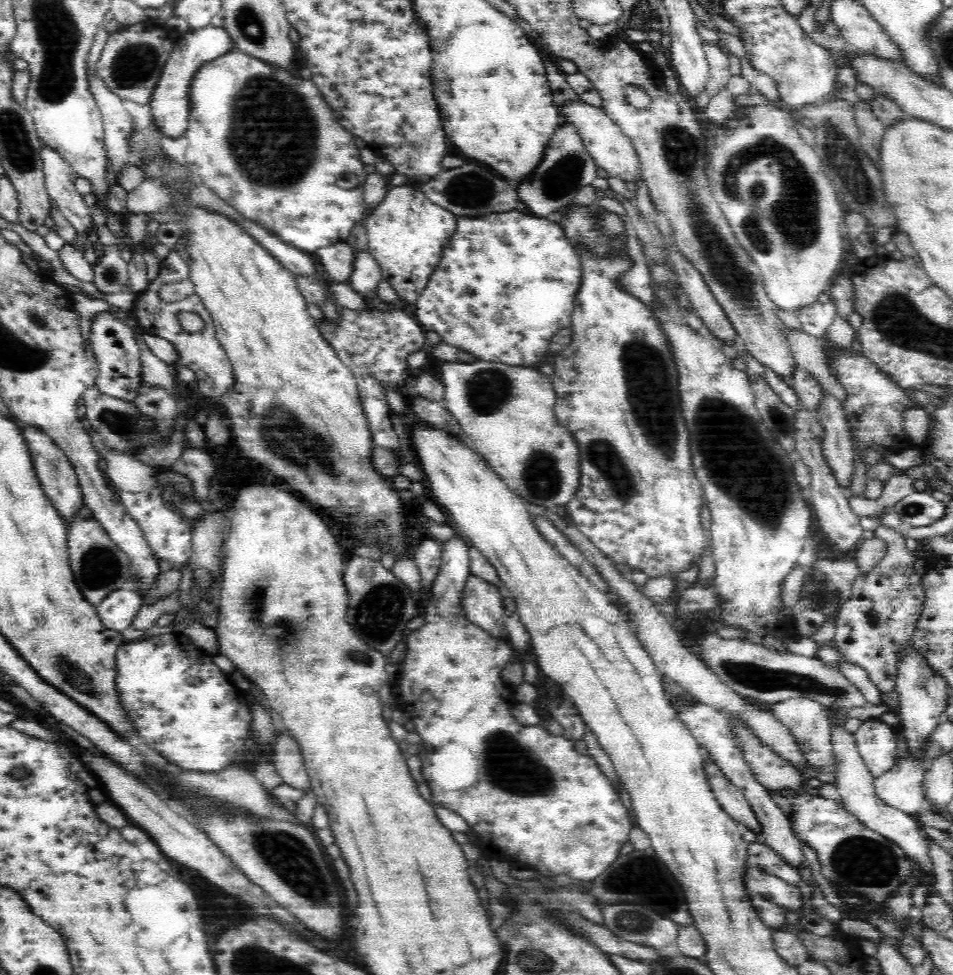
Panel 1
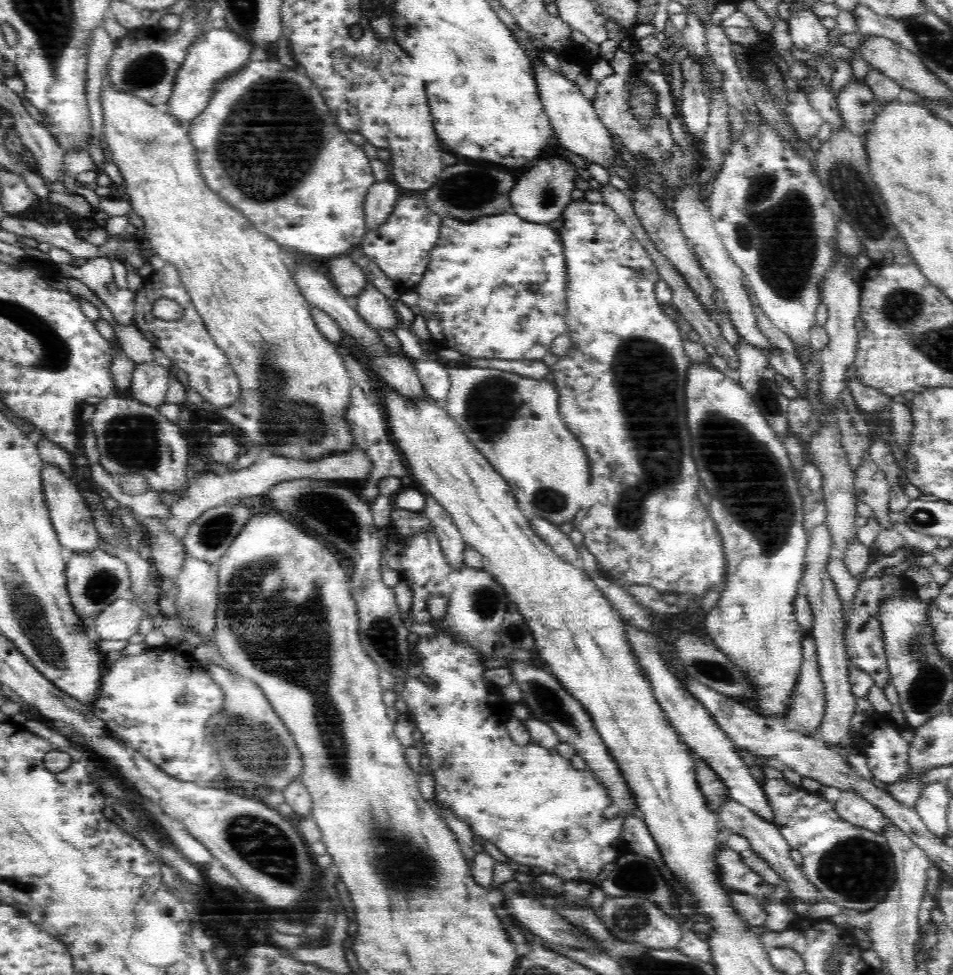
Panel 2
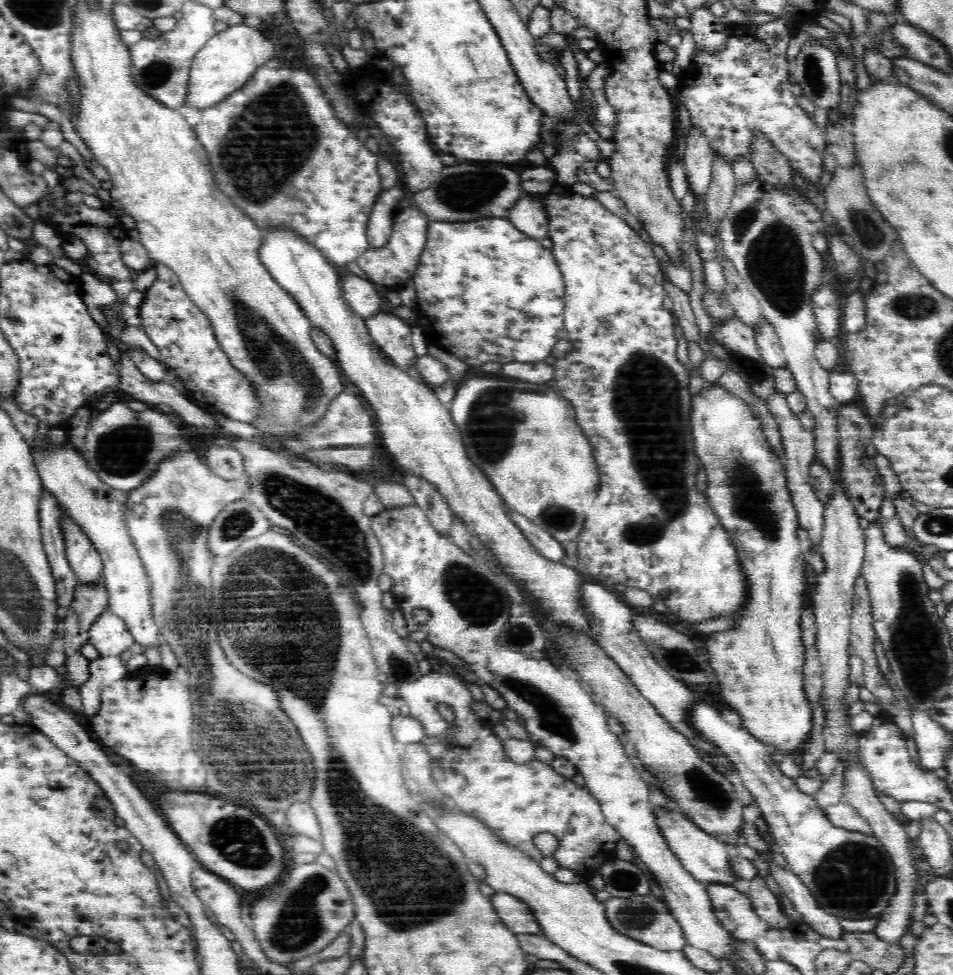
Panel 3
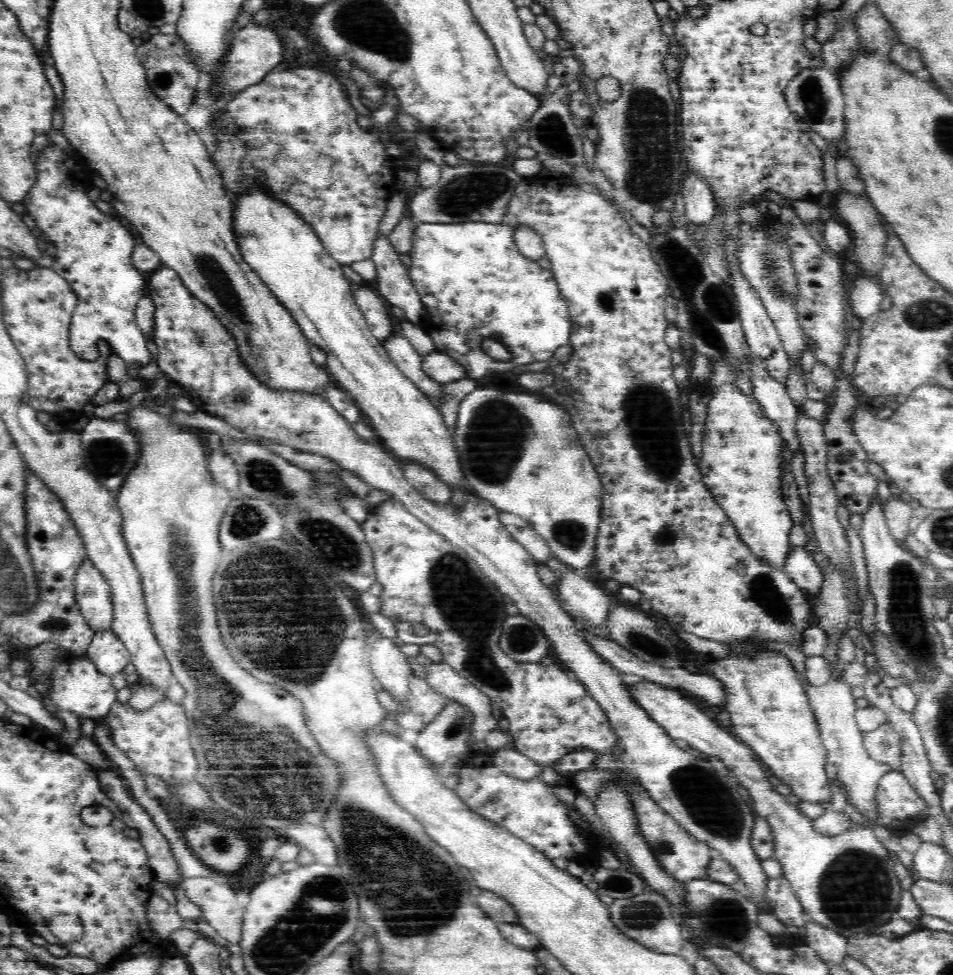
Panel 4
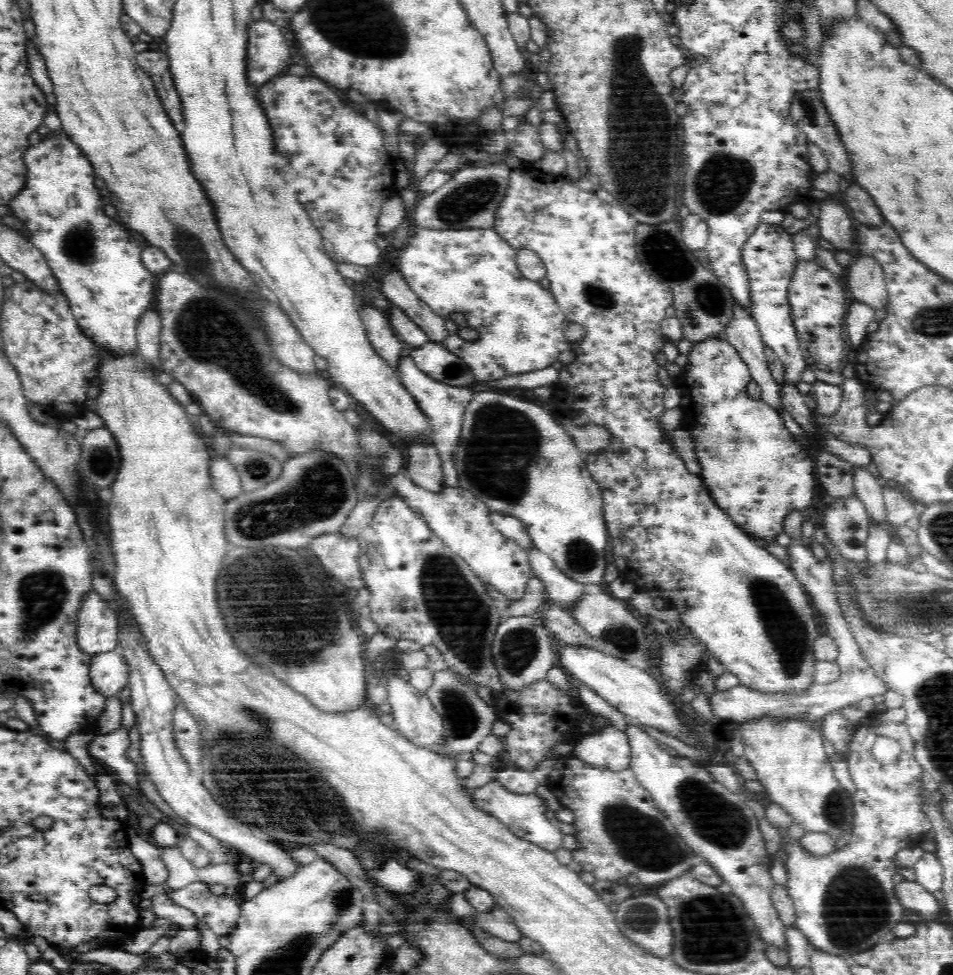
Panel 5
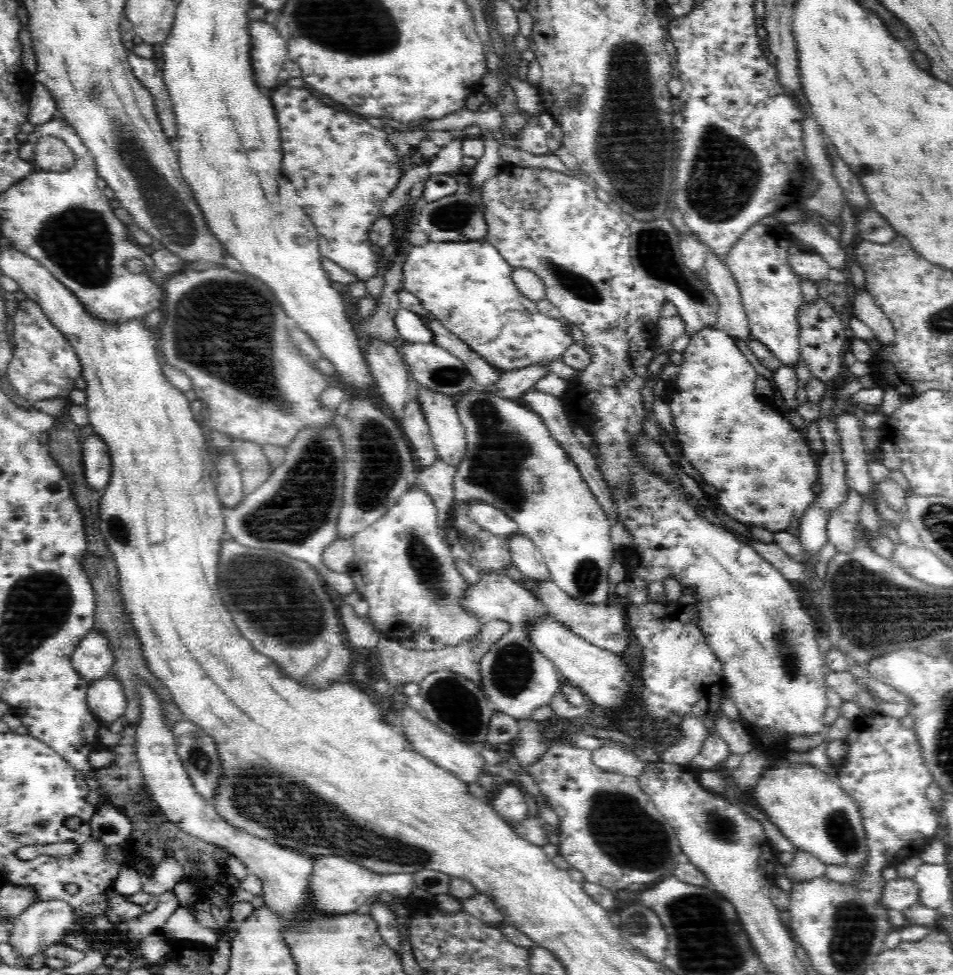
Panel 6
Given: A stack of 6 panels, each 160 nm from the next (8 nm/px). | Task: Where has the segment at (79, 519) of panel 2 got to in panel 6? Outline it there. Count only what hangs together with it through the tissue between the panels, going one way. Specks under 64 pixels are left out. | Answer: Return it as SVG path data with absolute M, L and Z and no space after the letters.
M92 628L74 650L71 660L73 668L82 674L88 684L108 677L108 672L111 672L113 666L108 637Z

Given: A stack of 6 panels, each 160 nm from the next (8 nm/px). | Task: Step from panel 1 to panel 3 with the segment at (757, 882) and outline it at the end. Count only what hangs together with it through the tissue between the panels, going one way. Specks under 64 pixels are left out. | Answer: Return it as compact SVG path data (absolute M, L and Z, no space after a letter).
M660 812L655 821L665 840L668 841L669 848L680 857L682 866L694 879L704 884L728 884L731 887L741 879L733 872L726 849L727 841L722 841L720 838L700 830L698 826L680 814L663 814Z

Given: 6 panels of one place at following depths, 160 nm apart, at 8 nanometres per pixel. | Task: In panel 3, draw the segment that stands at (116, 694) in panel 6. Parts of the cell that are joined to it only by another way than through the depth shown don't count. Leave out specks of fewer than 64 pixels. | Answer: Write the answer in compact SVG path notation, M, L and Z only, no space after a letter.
M106 609L90 627L88 642L102 657L120 656L134 644L134 637L125 622Z

